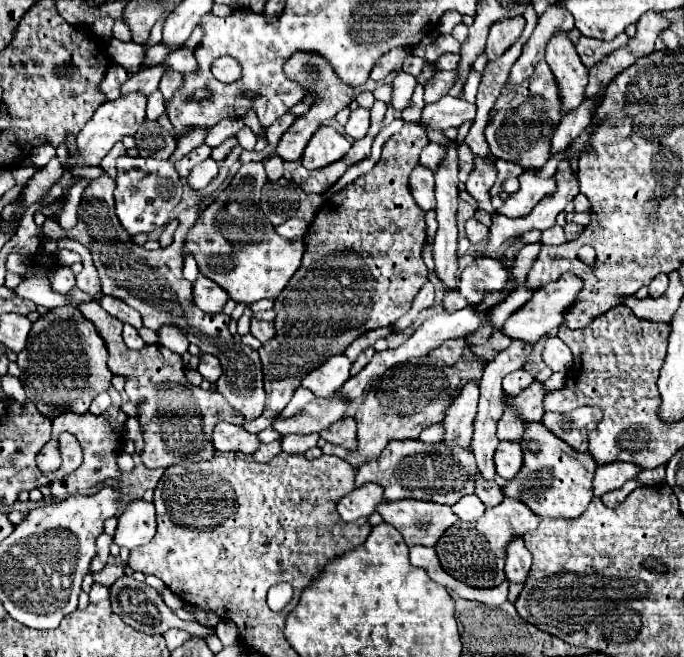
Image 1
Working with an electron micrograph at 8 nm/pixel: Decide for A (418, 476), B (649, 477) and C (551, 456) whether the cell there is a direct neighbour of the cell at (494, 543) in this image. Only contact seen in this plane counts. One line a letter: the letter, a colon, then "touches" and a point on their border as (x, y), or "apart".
A: apart
B: apart
C: touches (524, 504)

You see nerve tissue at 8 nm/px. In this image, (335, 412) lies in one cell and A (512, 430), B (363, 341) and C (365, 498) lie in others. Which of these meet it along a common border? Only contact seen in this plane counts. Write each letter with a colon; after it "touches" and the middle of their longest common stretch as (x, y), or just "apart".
A: apart
B: apart
C: apart

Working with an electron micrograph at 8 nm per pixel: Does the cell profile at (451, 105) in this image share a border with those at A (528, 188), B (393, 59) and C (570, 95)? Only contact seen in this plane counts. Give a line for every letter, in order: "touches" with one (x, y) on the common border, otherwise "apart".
A: apart
B: apart
C: apart

